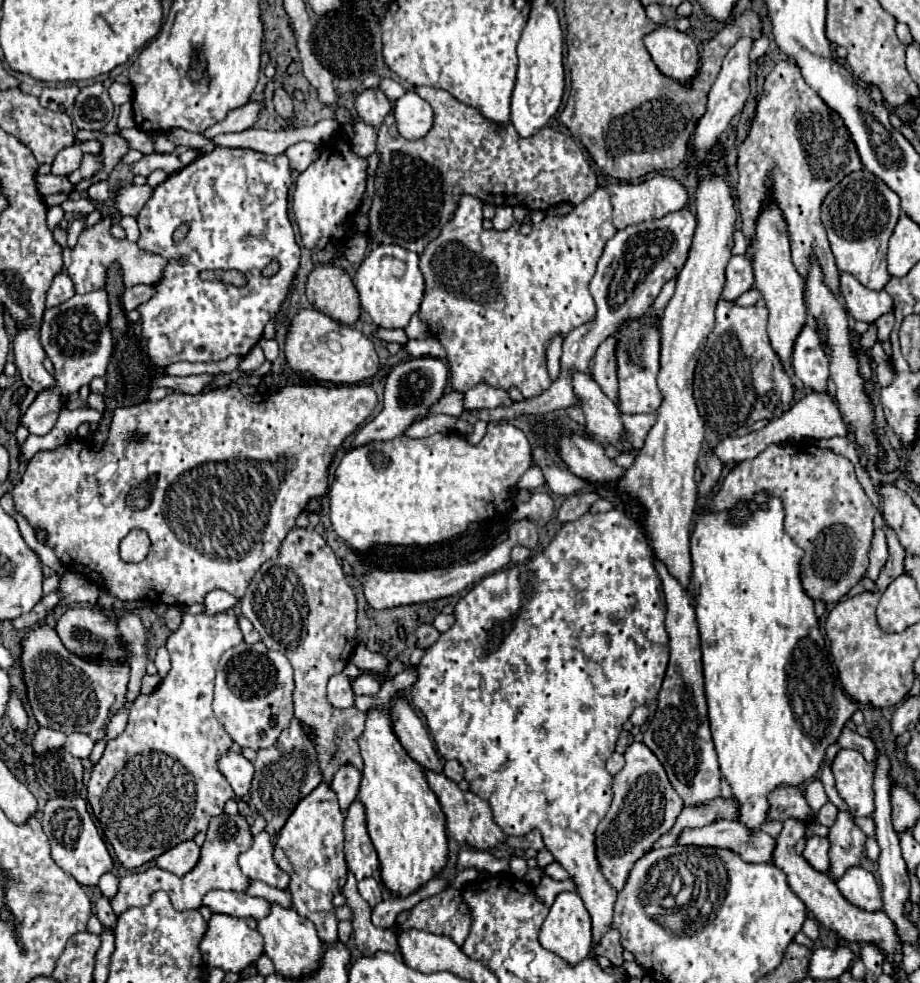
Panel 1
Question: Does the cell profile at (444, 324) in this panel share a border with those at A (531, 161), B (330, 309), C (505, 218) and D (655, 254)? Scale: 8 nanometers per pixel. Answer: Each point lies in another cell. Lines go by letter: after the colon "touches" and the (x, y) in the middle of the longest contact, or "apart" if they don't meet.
A: touches (451, 216)
B: apart
C: touches (509, 226)
D: touches (589, 284)

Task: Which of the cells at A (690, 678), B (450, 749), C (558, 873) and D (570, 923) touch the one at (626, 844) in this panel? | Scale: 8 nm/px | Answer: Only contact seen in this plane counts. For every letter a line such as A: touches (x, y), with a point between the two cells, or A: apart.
A: touches (665, 771)
B: touches (594, 838)
C: apart
D: apart

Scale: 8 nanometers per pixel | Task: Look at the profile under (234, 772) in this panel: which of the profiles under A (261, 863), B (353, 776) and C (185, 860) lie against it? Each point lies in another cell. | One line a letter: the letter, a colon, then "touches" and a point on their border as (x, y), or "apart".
A: apart
B: apart
C: apart

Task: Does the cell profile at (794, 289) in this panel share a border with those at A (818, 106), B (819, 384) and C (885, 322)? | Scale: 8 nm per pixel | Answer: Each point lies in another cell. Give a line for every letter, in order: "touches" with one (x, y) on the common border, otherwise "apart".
A: touches (787, 232)
B: touches (794, 343)
C: apart

